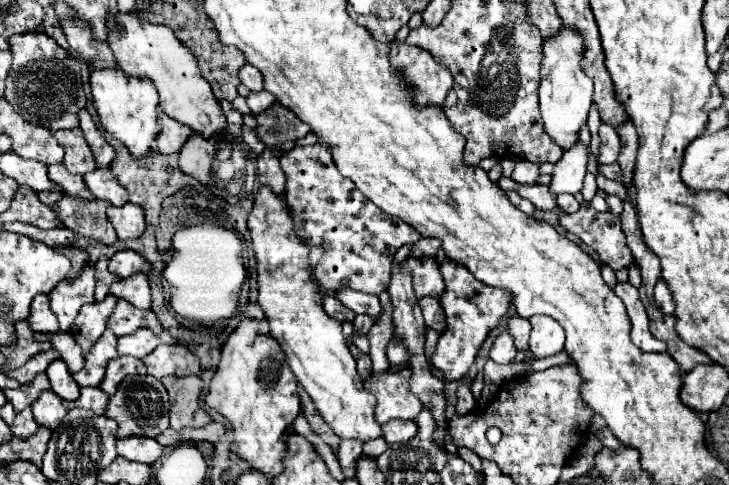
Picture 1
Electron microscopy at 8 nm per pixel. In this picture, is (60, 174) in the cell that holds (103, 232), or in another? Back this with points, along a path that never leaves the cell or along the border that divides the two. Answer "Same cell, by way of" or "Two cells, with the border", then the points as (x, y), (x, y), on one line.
Two cells, with the border (62, 194), (67, 194), (68, 196), (78, 198), (85, 198), (86, 200), (95, 199)

